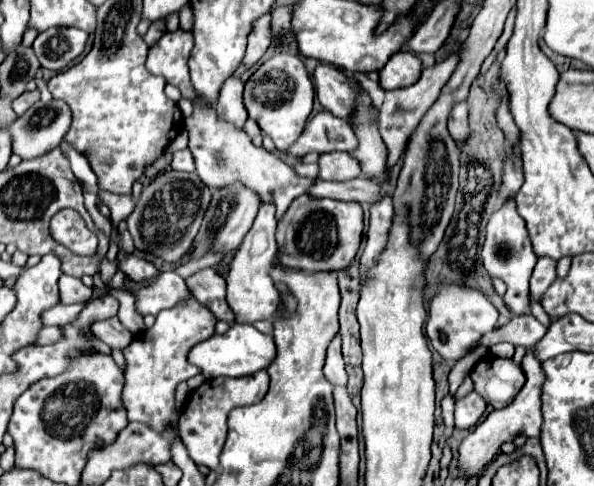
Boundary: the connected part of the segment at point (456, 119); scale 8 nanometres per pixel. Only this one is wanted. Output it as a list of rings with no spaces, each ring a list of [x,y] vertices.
[[[463,101],[463,103],[457,103],[449,113],[449,133],[459,145],[463,145],[463,139],[467,139],[467,131],[469,131],[467,103]]]

